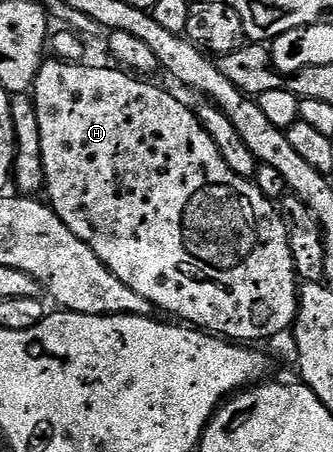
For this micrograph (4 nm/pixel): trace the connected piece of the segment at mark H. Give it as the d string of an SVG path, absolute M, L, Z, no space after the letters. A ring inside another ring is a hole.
M64 60L44 61L35 77L35 124L37 127L37 157L43 162L43 181L46 201L65 228L86 244L95 255L125 284L133 288L137 296L145 296L156 311L164 310L172 319L206 330L220 338L234 340L239 344L263 344L266 338L275 338L282 330L290 331L295 324L295 313L299 310L300 279L295 272L295 257L291 251L291 236L287 224L277 209L276 203L265 197L259 187L249 178L237 176L225 160L210 132L203 127L200 115L194 114L179 98L167 90L154 86L151 80L144 80L123 68L110 70L107 66L87 66L83 62Z

